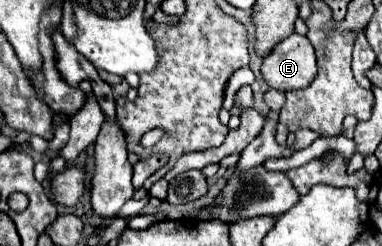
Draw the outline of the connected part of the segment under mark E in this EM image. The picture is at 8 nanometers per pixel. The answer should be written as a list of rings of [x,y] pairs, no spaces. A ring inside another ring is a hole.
[[[299,34],[281,40],[263,60],[261,74],[265,84],[279,92],[307,88],[317,74],[311,42]]]

